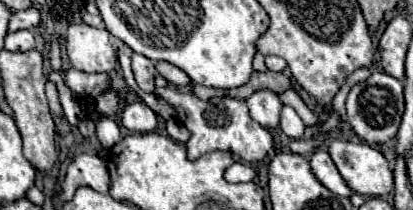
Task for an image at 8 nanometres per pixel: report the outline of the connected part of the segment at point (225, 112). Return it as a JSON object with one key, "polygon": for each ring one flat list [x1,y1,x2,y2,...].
{"polygon":[[167,85,161,89,157,87,155,95,171,103,177,111,177,121,191,131,191,139,187,141,187,155,191,159,199,159,203,153,209,151,229,151,247,163,257,163,263,161,265,155,273,149,271,133,249,117,245,101,229,97,213,97,209,101,201,101,191,91,179,89,175,85]]}

